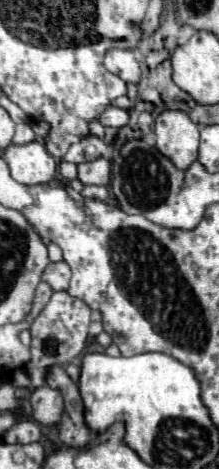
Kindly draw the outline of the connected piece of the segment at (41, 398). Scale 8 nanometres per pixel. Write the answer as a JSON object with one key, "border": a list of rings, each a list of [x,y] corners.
{"border":[[[41,385],[31,395],[31,407],[33,407],[33,419],[45,427],[53,427],[59,423],[61,411],[63,411],[63,399],[57,389],[51,389],[47,385]]]}

